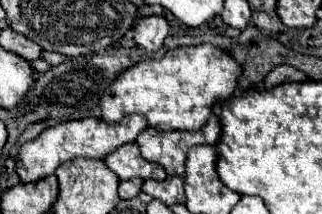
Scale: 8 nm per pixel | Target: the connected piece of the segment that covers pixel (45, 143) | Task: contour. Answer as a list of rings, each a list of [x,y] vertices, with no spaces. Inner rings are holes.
[[[140,114],[124,116],[118,124],[108,124],[98,118],[84,118],[84,120],[66,120],[58,126],[42,130],[34,140],[26,142],[18,150],[16,160],[16,172],[22,182],[36,182],[42,180],[48,174],[54,174],[54,168],[64,164],[72,158],[106,158],[110,152],[120,148],[126,142],[136,142],[138,132],[142,132],[148,126],[148,122]]]

